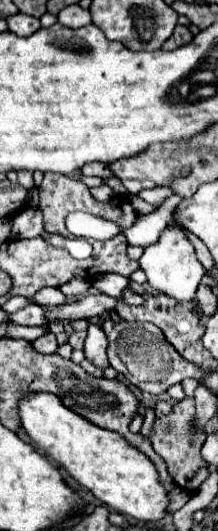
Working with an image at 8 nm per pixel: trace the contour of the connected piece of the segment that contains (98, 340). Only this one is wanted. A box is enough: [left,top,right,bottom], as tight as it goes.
[83,323,109,369]

